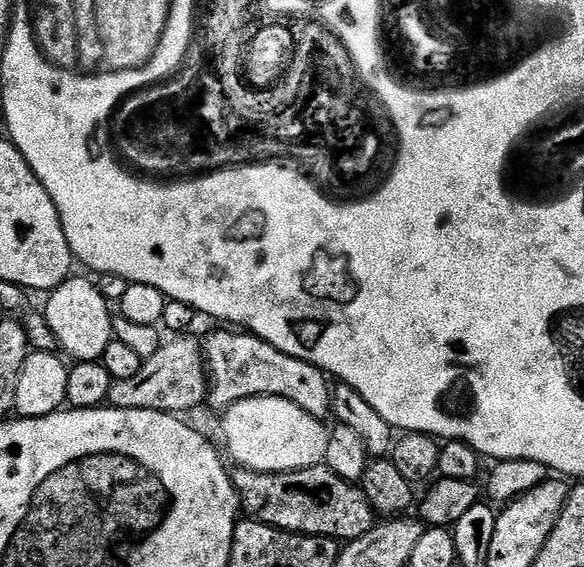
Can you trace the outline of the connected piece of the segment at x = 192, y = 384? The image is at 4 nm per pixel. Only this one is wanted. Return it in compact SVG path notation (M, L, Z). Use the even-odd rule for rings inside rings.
M176 337L165 342L152 357L144 360L142 369L130 381L113 382L108 403L126 409L150 409L166 411L170 415L183 416L184 411L204 407L210 390L210 372L201 340Z

